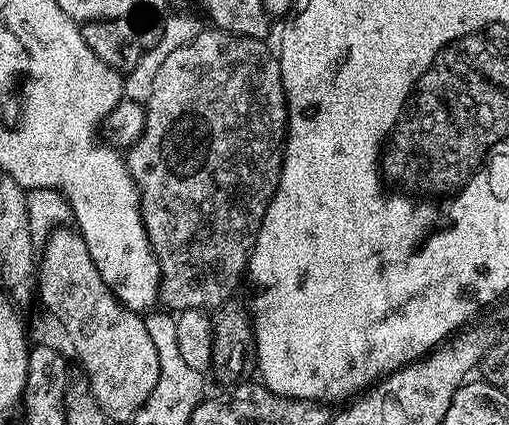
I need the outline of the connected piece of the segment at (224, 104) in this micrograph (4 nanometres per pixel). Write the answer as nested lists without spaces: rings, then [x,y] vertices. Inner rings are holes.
[[[217,29],[199,30],[198,35],[190,43],[168,55],[164,65],[157,70],[156,79],[152,84],[151,96],[144,103],[146,124],[140,138],[125,152],[124,158],[130,176],[138,187],[142,220],[148,233],[150,248],[158,262],[162,274],[160,299],[167,303],[174,313],[183,311],[213,312],[224,303],[231,302],[238,282],[243,282],[246,266],[250,263],[250,254],[254,251],[254,242],[260,233],[260,225],[264,221],[264,213],[268,213],[268,205],[278,191],[278,182],[282,172],[282,156],[286,145],[286,94],[282,84],[282,74],[277,54],[269,47],[269,42],[261,39],[249,39],[243,35],[234,35],[230,31]]]

